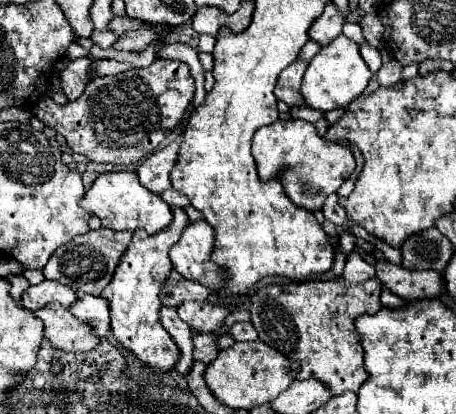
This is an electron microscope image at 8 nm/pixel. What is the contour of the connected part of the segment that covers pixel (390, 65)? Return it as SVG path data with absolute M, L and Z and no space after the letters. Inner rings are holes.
M394 59L388 61L386 65L380 67L378 71L378 81L382 87L388 87L388 85L394 85L398 81L402 81L402 65L396 63Z

